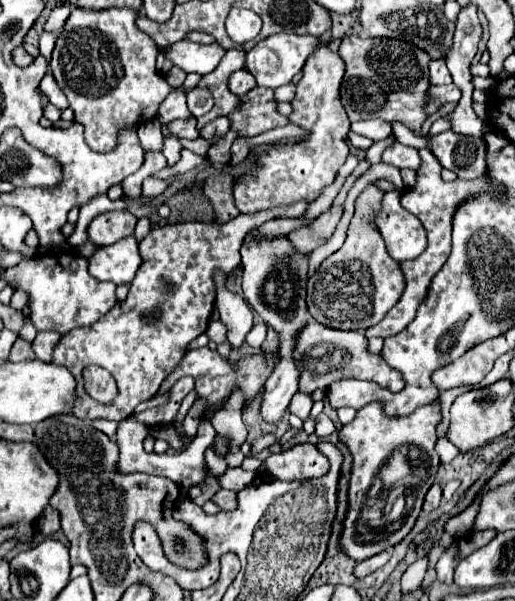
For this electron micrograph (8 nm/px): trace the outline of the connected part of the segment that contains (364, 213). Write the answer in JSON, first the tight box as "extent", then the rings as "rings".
{"extent":[307,183,405,331],"rings":[[[369,183],[355,201],[355,215],[350,221],[347,239],[339,251],[329,255],[307,283],[307,307],[315,321],[331,329],[363,331],[379,323],[399,301],[405,279],[399,265],[387,255],[383,237],[375,229],[375,217],[385,191]]]}

